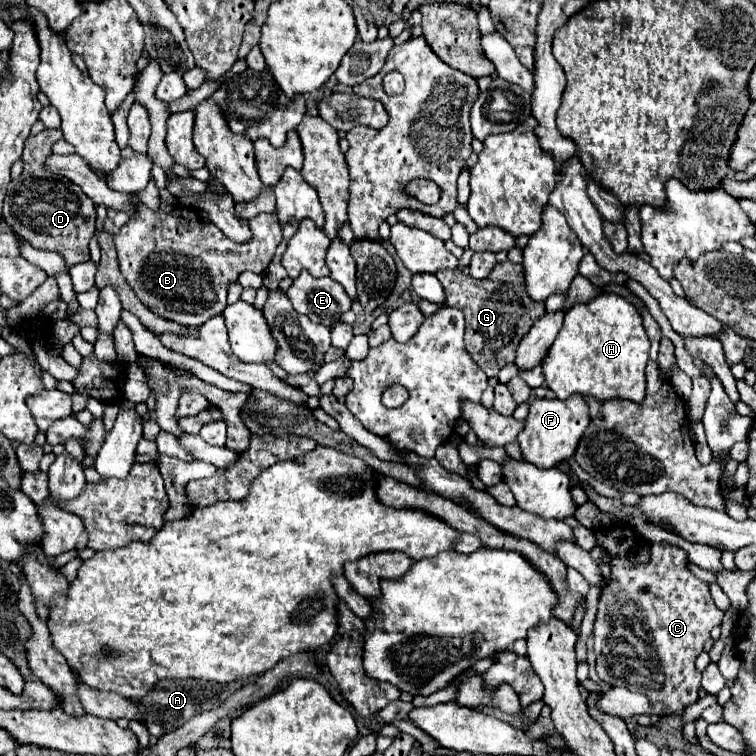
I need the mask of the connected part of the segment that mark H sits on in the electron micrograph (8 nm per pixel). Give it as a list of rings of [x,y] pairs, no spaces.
[[[604,292],[586,304],[574,304],[566,312],[564,326],[542,360],[544,380],[546,380],[546,386],[560,400],[568,398],[570,394],[582,394],[582,396],[596,396],[602,402],[610,398],[642,402],[646,396],[644,368],[648,362],[648,350],[650,350],[650,340],[644,332],[642,316],[636,310],[636,306],[632,306],[630,302],[626,302],[622,296],[614,292]]]

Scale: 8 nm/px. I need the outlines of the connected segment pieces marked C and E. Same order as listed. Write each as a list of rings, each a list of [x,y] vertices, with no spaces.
[[[608,528],[596,532],[598,546],[608,552],[606,564],[612,566],[610,584],[600,596],[600,606],[594,622],[594,652],[598,676],[608,684],[640,684],[636,690],[644,692],[648,700],[664,704],[664,716],[676,714],[698,700],[700,672],[694,662],[710,638],[710,630],[720,626],[724,612],[714,604],[708,584],[698,580],[688,570],[688,556],[682,548],[668,542],[650,544],[650,562],[630,562],[630,552],[636,548],[636,534],[630,528]]]
[[[302,272],[288,288],[286,296],[298,314],[324,326],[336,324],[352,306],[352,300],[348,300],[340,284],[332,278],[314,278],[310,272]]]

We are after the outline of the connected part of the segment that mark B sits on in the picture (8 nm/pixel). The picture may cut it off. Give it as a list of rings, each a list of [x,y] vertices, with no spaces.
[[[140,204],[138,218],[114,234],[120,272],[142,304],[154,314],[184,326],[200,326],[224,312],[228,284],[238,280],[238,274],[244,270],[262,274],[282,242],[280,224],[274,214],[258,214],[248,224],[252,240],[238,244],[228,240],[214,224],[204,224],[196,210],[178,206],[172,214],[166,214]]]

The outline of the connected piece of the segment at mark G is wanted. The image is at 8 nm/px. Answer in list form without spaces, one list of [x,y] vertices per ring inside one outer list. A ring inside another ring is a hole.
[[[498,264],[494,272],[484,280],[464,276],[460,268],[436,272],[440,284],[446,290],[446,306],[454,306],[462,310],[466,316],[464,342],[466,342],[468,354],[490,378],[498,376],[502,366],[514,362],[516,348],[522,336],[526,336],[532,324],[544,314],[544,304],[532,300],[528,292],[524,292],[522,274],[524,274],[522,264],[512,264],[512,272],[508,264]]]

